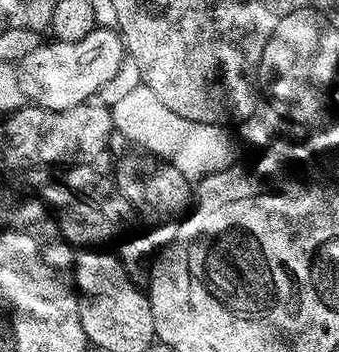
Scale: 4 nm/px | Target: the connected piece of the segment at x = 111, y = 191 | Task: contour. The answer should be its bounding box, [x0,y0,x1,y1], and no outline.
[23,165,155,280]

